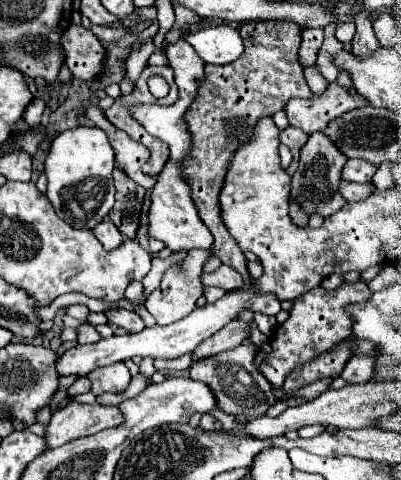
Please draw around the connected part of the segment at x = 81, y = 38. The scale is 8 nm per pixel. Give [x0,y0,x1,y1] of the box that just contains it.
[61,24,107,82]

